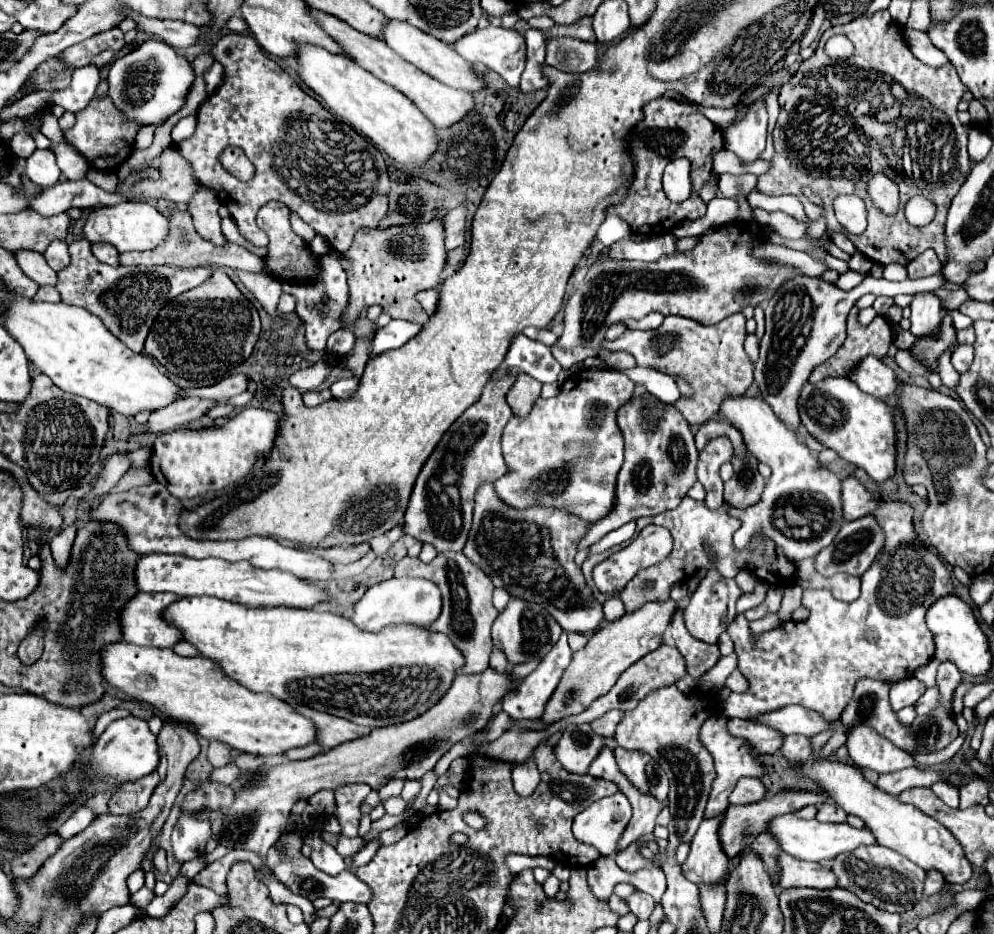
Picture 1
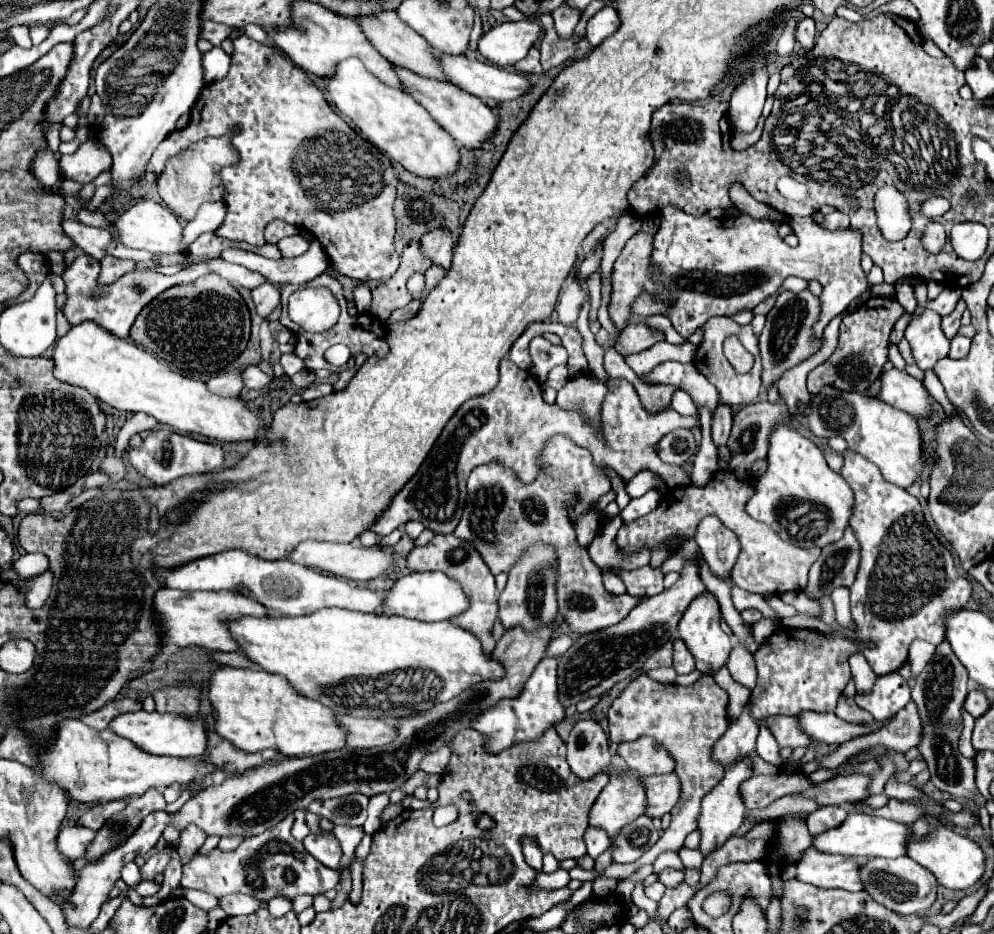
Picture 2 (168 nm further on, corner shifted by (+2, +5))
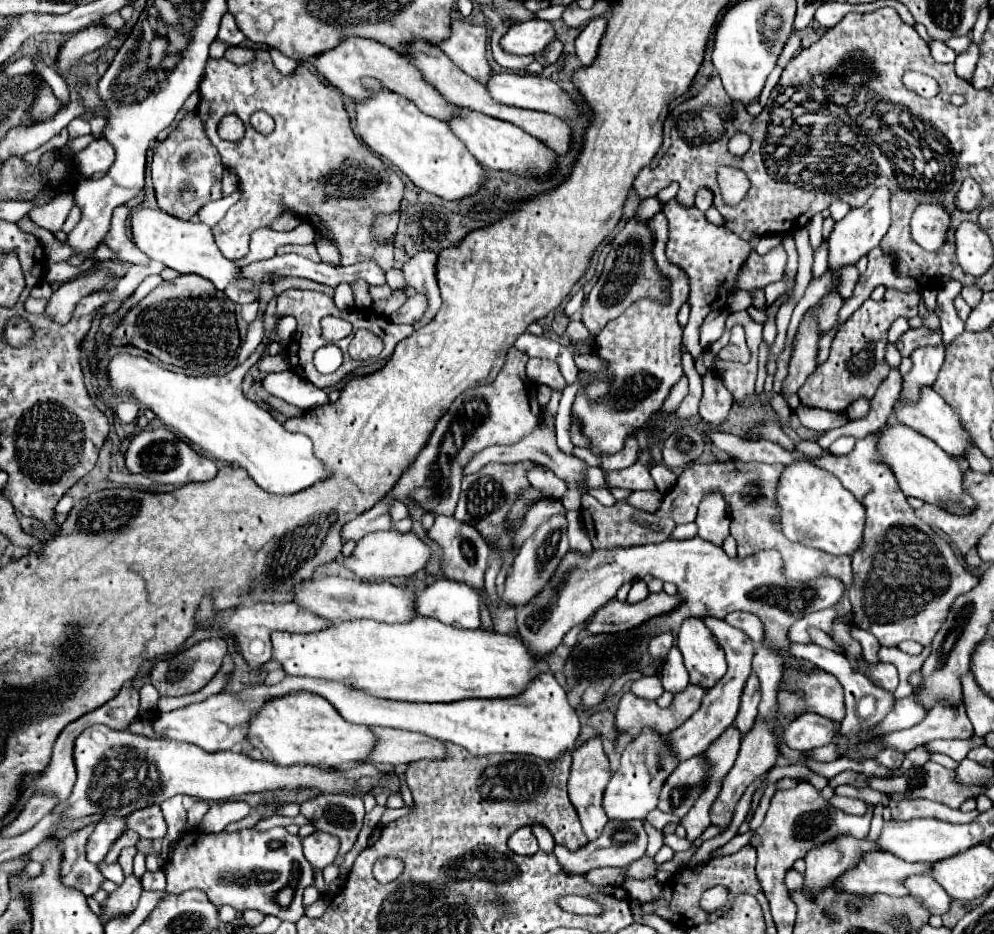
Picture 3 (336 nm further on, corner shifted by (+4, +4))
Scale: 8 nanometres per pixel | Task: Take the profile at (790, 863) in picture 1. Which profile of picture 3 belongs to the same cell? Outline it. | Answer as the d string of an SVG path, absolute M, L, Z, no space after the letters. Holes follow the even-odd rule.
M889 852L865 854L861 862L837 880L849 894L887 894L907 896L905 880L917 874L929 874L931 864L909 864Z

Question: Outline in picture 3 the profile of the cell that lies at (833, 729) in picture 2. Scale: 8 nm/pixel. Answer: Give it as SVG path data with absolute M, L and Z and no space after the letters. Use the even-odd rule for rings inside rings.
M907 696L901 700L895 700L895 706L885 716L885 720L879 724L881 732L895 732L903 728L911 728L919 724L927 716L927 710L915 696Z

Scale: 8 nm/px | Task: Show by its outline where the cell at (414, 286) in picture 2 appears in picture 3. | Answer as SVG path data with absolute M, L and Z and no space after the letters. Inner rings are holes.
M397 268L387 270L387 284L389 284L393 290L401 290L401 288L405 288L405 282L403 282L403 274L401 274L401 270L397 270Z

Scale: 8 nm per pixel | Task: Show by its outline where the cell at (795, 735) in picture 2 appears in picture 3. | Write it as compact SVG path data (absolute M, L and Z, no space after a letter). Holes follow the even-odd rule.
M805 712L787 726L787 730L783 732L783 738L789 748L805 752L833 742L835 730L837 730L837 724L831 722L829 718L823 718L813 712Z

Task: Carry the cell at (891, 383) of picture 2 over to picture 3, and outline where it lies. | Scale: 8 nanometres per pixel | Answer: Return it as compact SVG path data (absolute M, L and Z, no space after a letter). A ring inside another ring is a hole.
M925 388L923 394L921 394L921 400L917 404L911 404L911 406L897 406L895 408L895 418L913 428L915 432L931 438L937 446L941 446L949 456L953 458L967 458L969 454L969 448L975 446L971 434L967 434L965 426L961 426L961 418L959 414L955 414L955 410L933 390L933 388Z

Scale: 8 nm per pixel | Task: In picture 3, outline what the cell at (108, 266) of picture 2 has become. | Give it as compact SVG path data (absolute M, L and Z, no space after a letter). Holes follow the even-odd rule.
M101 270L101 272L85 274L85 276L79 276L79 278L71 280L71 282L61 284L53 292L53 296L49 298L49 304L45 308L45 316L49 316L57 324L67 324L73 316L73 310L75 310L77 302L83 296L105 288L105 284L109 280L111 280L111 274L107 270Z

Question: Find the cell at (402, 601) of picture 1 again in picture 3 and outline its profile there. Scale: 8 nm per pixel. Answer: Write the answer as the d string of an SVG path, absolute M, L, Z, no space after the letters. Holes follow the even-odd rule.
M437 580L427 586L417 596L417 612L447 626L465 630L481 628L481 598L463 582Z

